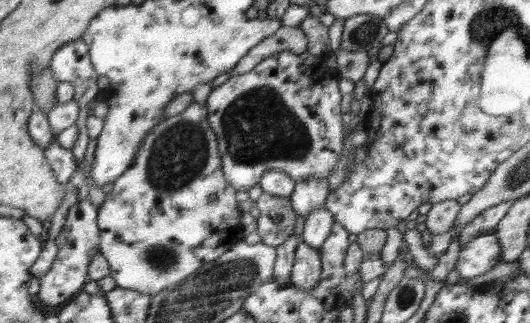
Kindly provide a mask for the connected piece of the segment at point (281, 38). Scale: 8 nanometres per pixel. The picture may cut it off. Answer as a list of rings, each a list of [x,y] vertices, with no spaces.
[[[281,27],[275,34],[264,38],[256,46],[253,46],[248,54],[236,66],[233,66],[232,76],[240,76],[240,74],[250,72],[254,66],[270,55],[282,51],[302,53],[307,48],[307,36],[299,27]]]

